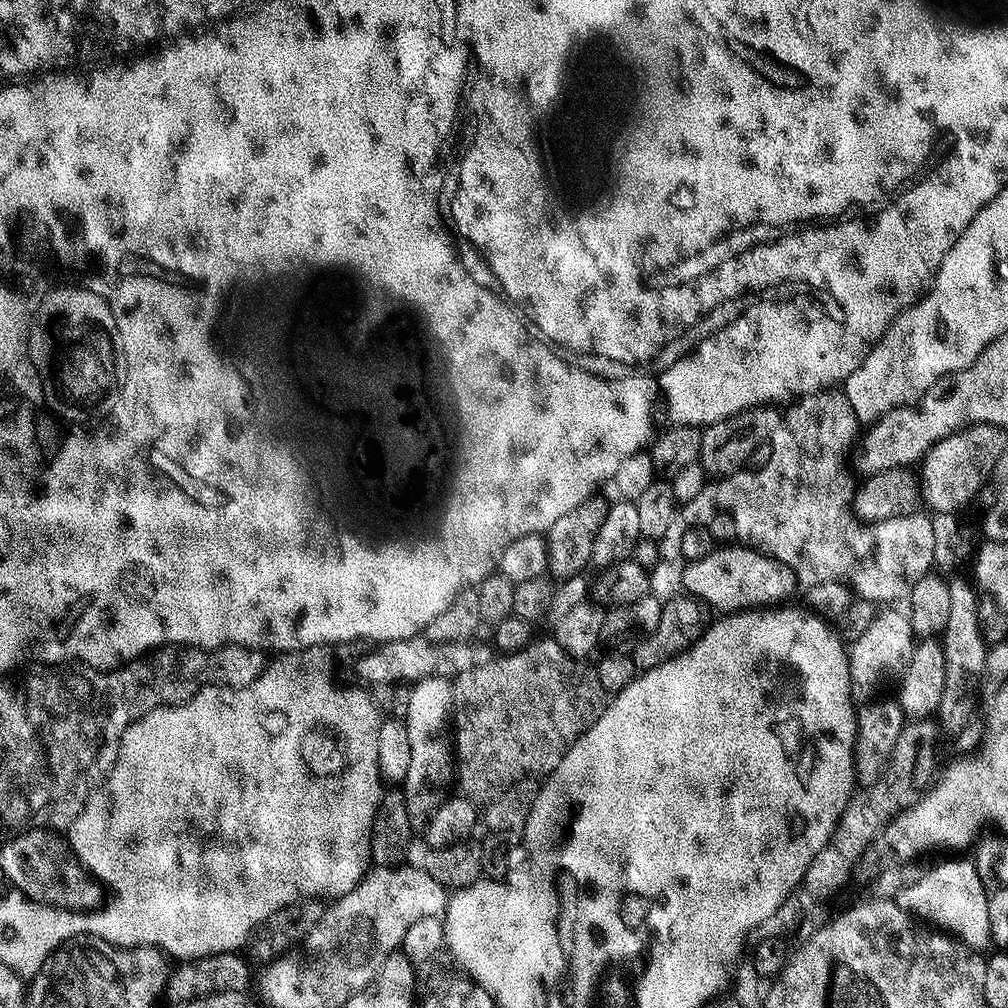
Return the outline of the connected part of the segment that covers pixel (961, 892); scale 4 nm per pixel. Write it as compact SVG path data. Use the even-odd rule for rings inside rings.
M971 859L948 860L945 864L929 867L924 876L910 886L910 890L902 890L898 903L921 921L964 941L971 948L984 950L987 944L993 943L986 890Z

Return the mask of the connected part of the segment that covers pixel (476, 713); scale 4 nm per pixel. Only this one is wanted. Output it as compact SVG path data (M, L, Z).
M555 638L548 640L540 640L529 643L528 647L521 649L513 654L504 654L499 658L493 658L490 662L486 662L486 666L474 666L474 670L466 670L461 676L455 677L452 686L452 715L454 717L454 776L458 781L459 791L477 806L487 806L498 793L504 792L509 788L515 780L523 780L525 778L540 778L545 774L552 772L554 766L558 766L558 762L562 762L562 758L566 754L566 750L570 750L577 738L579 738L592 723L600 717L604 712L606 703L606 693L602 682L598 682L598 674L595 667L591 663L585 662L583 659L566 654L566 650L562 650L562 646L558 646Z

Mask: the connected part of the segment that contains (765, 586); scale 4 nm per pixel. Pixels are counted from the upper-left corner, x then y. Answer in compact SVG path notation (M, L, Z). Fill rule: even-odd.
M716 546L706 558L687 561L683 566L683 591L709 609L717 608L720 614L776 606L798 588L796 575L786 565L747 546Z

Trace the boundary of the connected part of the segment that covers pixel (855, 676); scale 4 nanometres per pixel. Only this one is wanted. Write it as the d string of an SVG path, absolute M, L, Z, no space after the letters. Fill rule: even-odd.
M888 606L877 611L874 622L862 630L862 638L851 641L848 648L848 665L850 666L850 682L853 693L860 692L864 698L872 698L876 691L883 686L887 680L903 677L905 669L912 660L912 649L914 637L910 618L907 611L899 607Z

